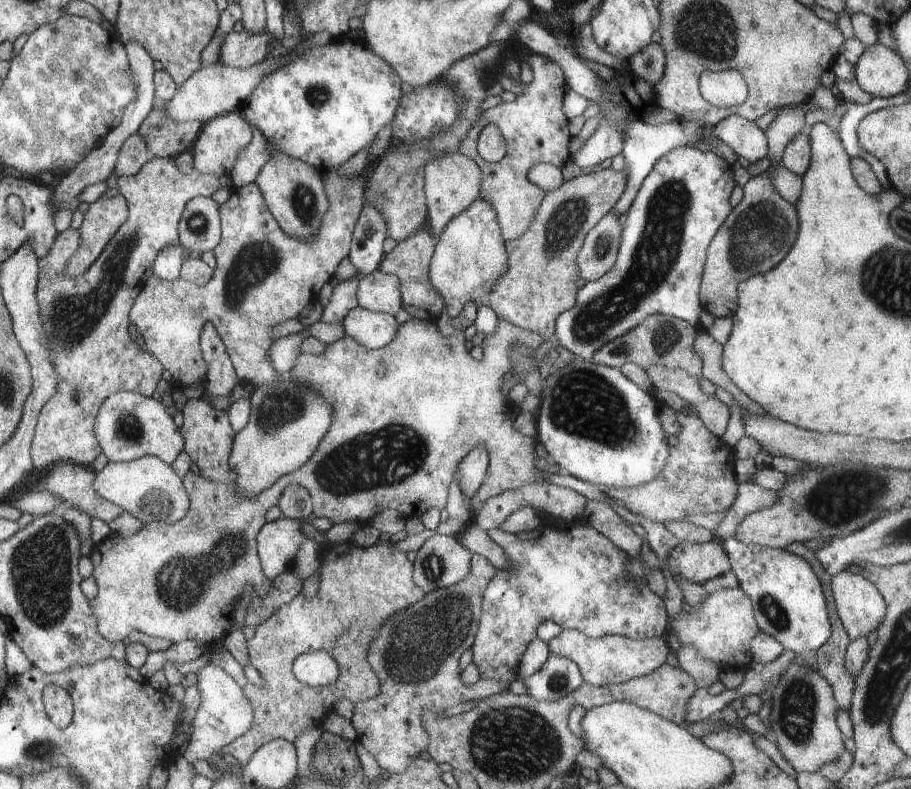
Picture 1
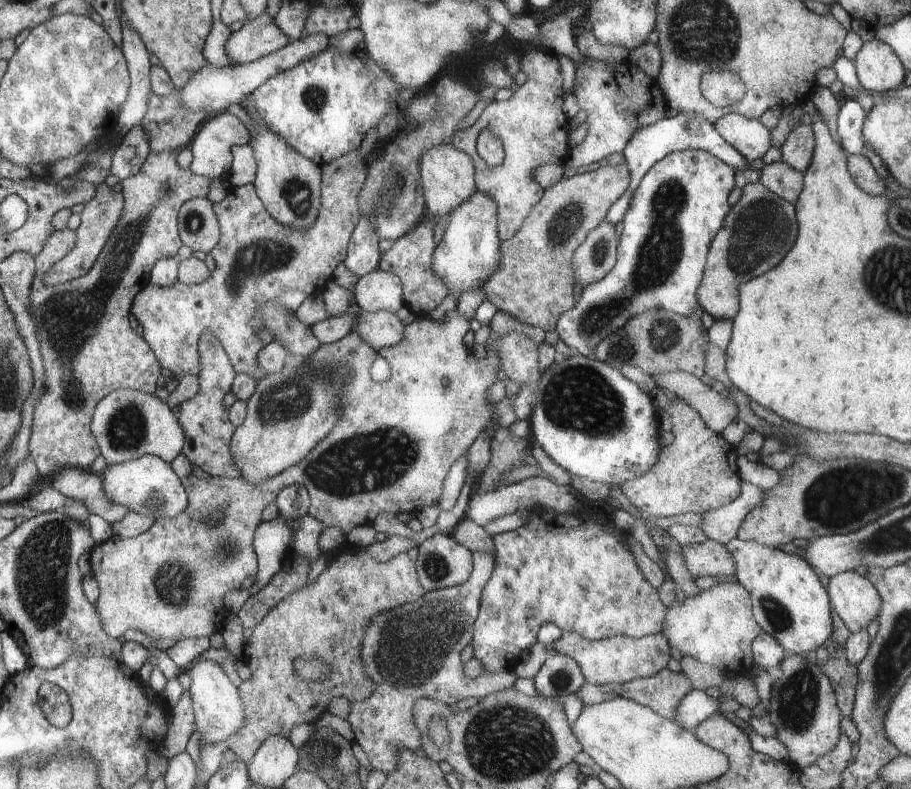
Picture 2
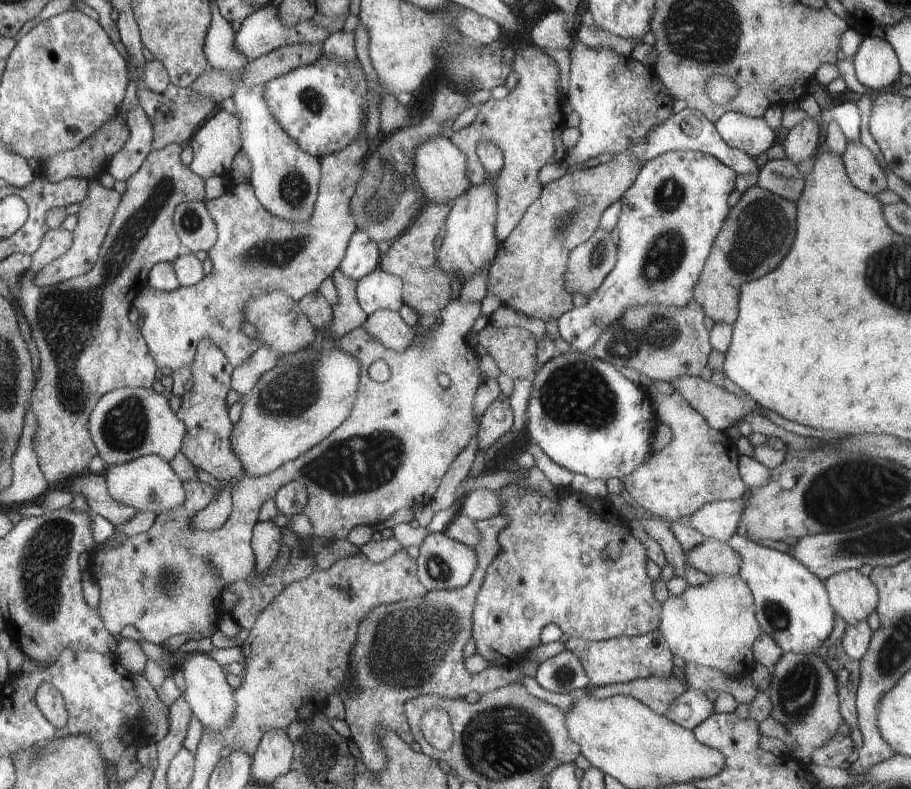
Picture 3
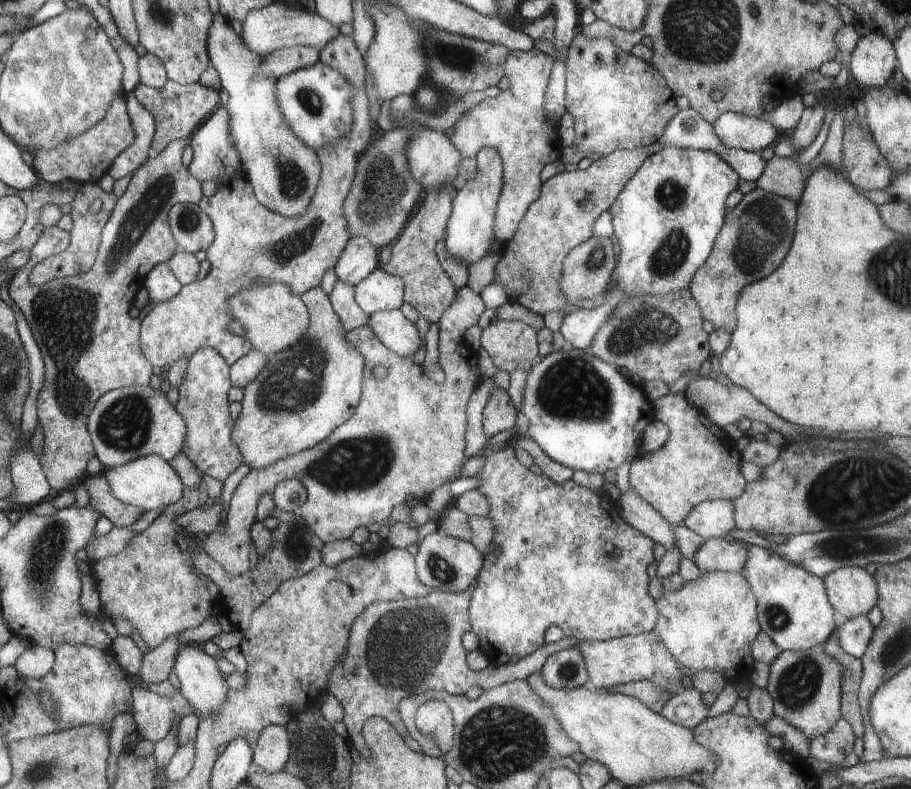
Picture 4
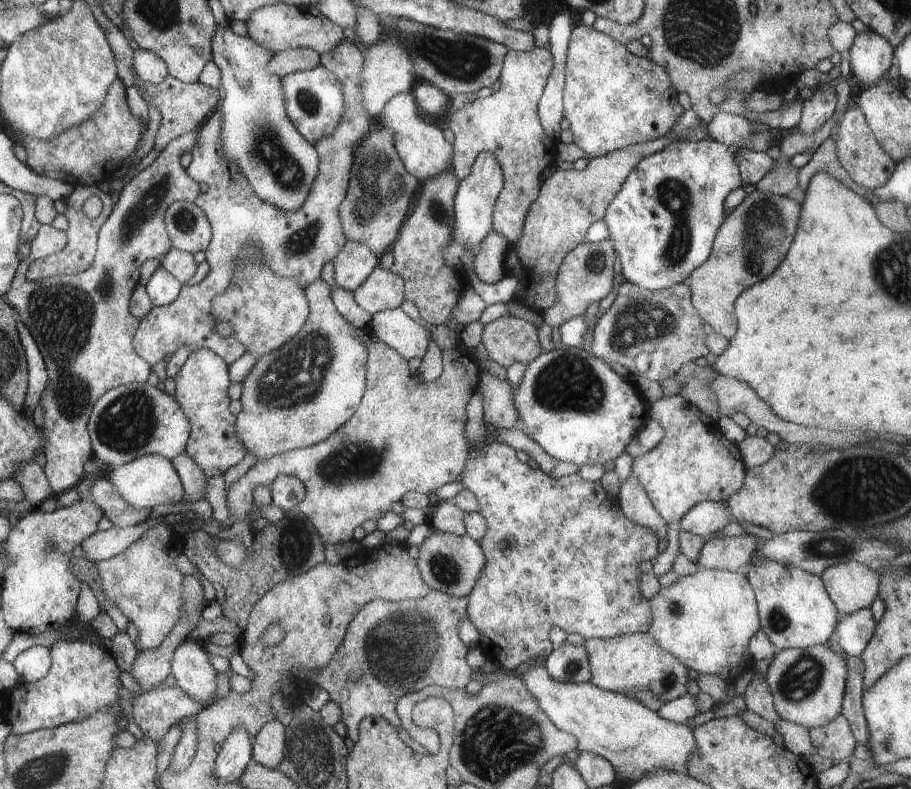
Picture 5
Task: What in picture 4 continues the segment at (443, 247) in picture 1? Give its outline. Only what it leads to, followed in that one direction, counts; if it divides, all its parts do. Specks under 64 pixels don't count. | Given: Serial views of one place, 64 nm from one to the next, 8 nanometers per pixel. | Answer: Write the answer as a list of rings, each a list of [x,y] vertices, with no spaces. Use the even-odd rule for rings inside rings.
[[[483,148],[475,156],[473,174],[465,184],[457,186],[455,198],[453,198],[453,210],[451,218],[447,222],[447,234],[445,234],[445,250],[461,260],[467,268],[479,262],[493,244],[493,228],[495,228],[495,210],[499,202],[499,194],[503,190],[503,160],[495,148]]]

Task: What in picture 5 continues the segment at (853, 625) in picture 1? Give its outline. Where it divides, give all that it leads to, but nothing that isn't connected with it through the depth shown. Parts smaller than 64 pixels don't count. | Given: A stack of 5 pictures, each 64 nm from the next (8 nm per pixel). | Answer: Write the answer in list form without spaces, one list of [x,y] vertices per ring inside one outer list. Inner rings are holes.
[[[845,562],[829,566],[819,578],[837,612],[851,616],[871,606],[879,592],[881,572],[869,570],[869,566],[861,562]]]

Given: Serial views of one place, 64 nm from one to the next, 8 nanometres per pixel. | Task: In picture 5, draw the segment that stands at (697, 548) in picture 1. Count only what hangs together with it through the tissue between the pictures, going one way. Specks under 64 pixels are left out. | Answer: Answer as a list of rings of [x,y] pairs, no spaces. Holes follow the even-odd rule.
[[[717,534],[703,544],[695,564],[709,570],[727,570],[735,574],[747,574],[757,548],[759,548],[757,536],[743,534],[743,536],[731,538],[731,536]]]

